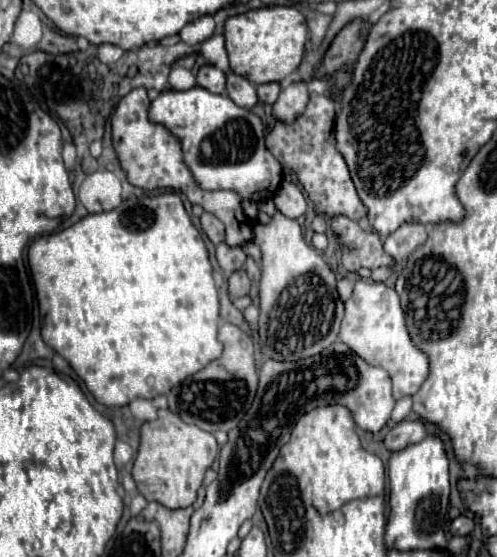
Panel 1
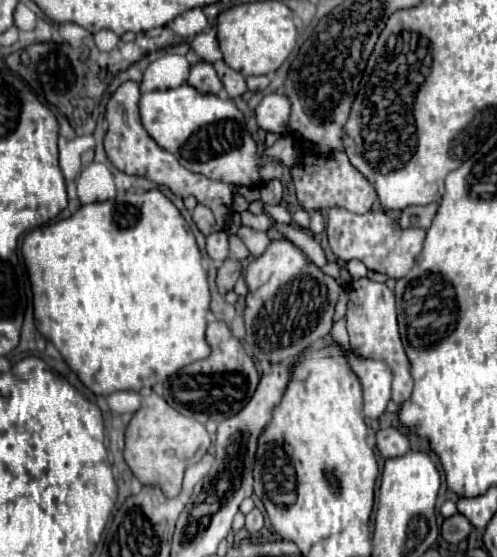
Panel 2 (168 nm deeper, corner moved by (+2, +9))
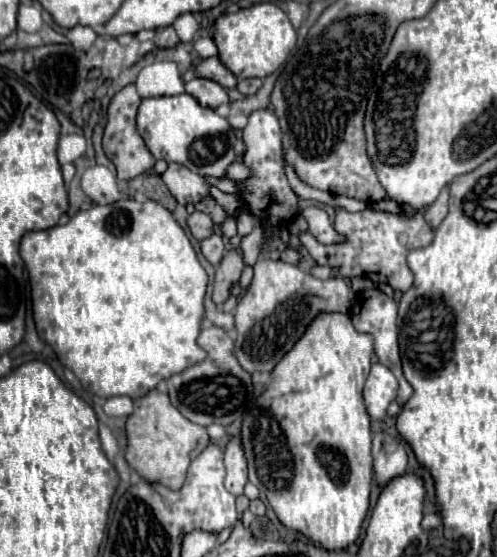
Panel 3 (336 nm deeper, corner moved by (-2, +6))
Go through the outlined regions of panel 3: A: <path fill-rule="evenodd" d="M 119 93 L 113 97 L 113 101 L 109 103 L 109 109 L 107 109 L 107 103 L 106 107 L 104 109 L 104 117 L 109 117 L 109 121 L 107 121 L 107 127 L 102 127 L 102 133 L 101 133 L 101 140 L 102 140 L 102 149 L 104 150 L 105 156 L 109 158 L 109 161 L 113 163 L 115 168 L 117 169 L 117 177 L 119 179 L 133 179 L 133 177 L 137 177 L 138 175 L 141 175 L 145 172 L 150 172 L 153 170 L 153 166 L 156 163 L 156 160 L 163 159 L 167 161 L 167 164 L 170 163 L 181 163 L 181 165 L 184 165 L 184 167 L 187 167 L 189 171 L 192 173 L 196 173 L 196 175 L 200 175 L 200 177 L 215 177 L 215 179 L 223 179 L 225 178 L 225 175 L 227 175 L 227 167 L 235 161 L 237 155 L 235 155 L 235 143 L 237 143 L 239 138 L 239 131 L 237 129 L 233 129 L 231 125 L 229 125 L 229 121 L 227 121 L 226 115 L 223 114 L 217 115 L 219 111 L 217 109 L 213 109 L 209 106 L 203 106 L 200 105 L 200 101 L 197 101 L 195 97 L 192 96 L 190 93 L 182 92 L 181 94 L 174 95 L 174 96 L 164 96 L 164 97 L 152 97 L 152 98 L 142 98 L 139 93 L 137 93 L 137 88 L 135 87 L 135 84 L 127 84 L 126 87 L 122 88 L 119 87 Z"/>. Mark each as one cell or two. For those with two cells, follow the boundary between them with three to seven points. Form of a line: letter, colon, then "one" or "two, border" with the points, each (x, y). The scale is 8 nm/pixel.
A: two, border (142, 98), (137, 107), (135, 118), (136, 130), (155, 160)

